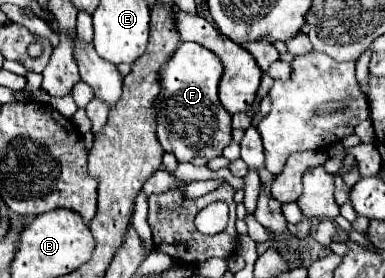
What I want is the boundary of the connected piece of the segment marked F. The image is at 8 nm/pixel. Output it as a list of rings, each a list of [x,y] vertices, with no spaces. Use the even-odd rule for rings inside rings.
[[[183,42],[177,52],[167,60],[161,70],[163,88],[157,96],[157,136],[165,152],[173,152],[179,162],[189,162],[191,158],[217,158],[223,148],[231,142],[231,114],[223,108],[217,98],[217,86],[223,76],[223,62],[205,46],[197,42]]]

